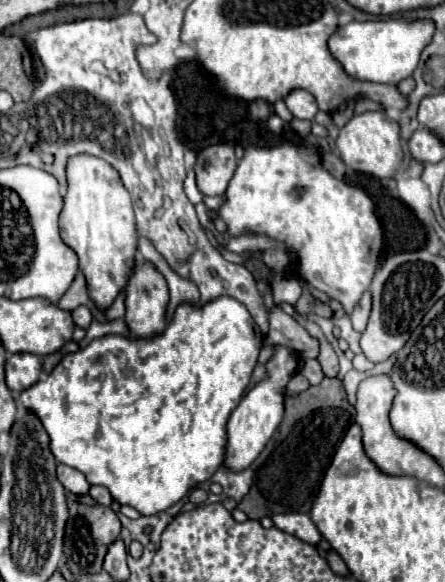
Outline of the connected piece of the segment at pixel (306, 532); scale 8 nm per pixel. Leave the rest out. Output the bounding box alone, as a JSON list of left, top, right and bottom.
[271,512,321,544]

